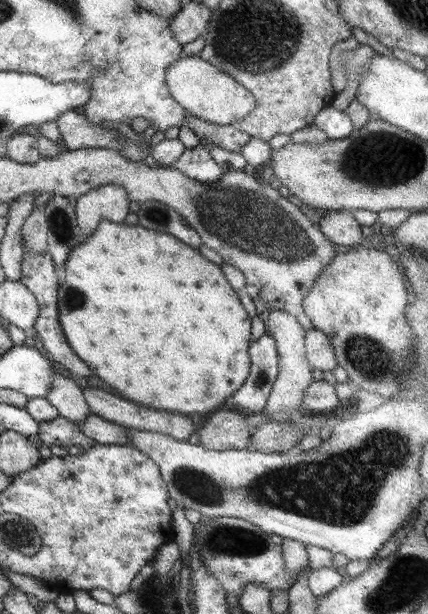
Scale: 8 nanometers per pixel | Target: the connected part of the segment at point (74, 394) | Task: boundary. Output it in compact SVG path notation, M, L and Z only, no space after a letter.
M53 370L53 382L45 399L57 407L58 414L73 423L83 423L92 412L82 388L69 377Z

